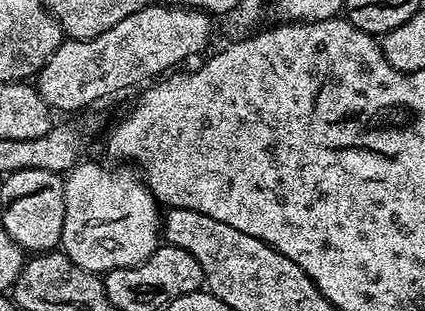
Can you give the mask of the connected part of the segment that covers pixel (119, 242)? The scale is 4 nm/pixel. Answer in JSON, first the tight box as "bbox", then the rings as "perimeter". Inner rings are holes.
{"bbox":[61,162,160,274],"perimeter":[[[79,162],[70,169],[65,177],[66,185],[66,205],[64,206],[64,230],[62,231],[61,251],[65,252],[68,258],[72,258],[72,262],[76,262],[76,266],[80,266],[89,272],[97,272],[105,274],[116,270],[117,268],[131,268],[137,264],[143,264],[153,252],[160,247],[160,205],[154,199],[154,195],[150,193],[149,187],[141,179],[136,178],[130,172],[125,172],[125,167],[110,166],[114,168],[105,168],[102,164],[86,164],[87,162]]]}

